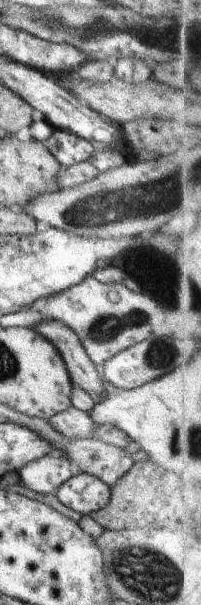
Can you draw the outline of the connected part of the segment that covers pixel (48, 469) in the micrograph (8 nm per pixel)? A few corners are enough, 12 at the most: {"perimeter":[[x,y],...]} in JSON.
{"perimeter":[[45,455],[17,470],[19,482],[51,494],[74,473],[71,463]]}

